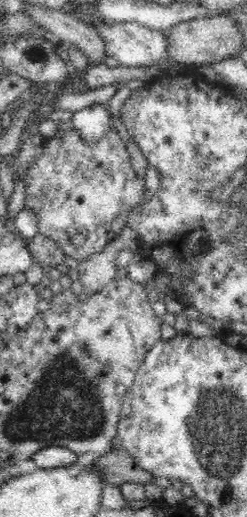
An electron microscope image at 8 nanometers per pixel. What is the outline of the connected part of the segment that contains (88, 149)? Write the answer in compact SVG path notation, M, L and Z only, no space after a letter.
M112 125L109 132L97 144L86 145L84 140L86 139L78 135L74 126L68 133L58 131L52 140L46 138L37 161L21 174L26 184L25 206L38 217L37 231L54 240L67 256L78 261L102 252L107 242L115 237L110 228L114 218L126 218L136 205L146 202L146 180L136 177L127 147L116 128Z

